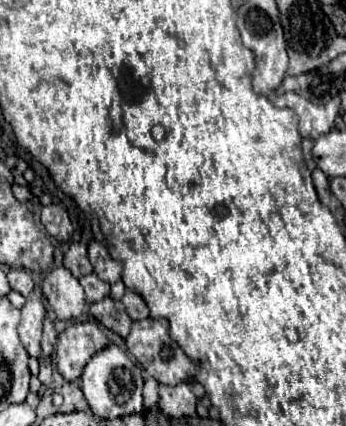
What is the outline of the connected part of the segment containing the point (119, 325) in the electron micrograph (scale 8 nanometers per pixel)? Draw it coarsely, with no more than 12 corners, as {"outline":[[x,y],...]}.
{"outline":[[111,297],[91,305],[91,313],[107,329],[127,337],[131,317]]}

